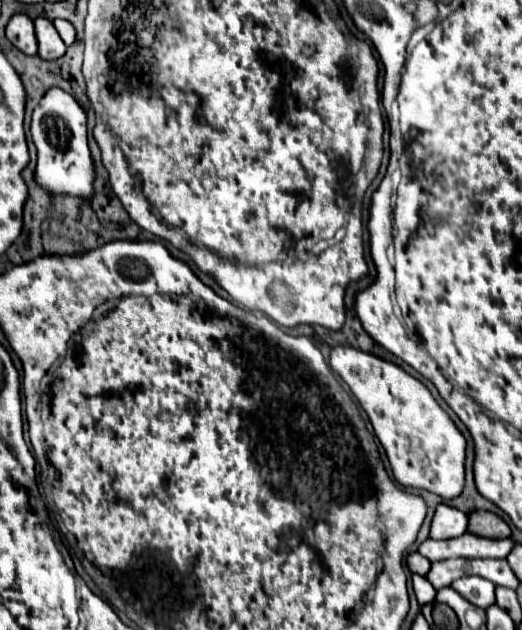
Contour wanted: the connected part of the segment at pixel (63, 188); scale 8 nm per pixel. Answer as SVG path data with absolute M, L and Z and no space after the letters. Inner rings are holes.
M60 88L48 90L34 108L30 132L38 148L36 182L42 182L46 190L58 190L58 194L82 194L82 198L90 198L94 166L86 140L86 112L80 108L74 96Z

